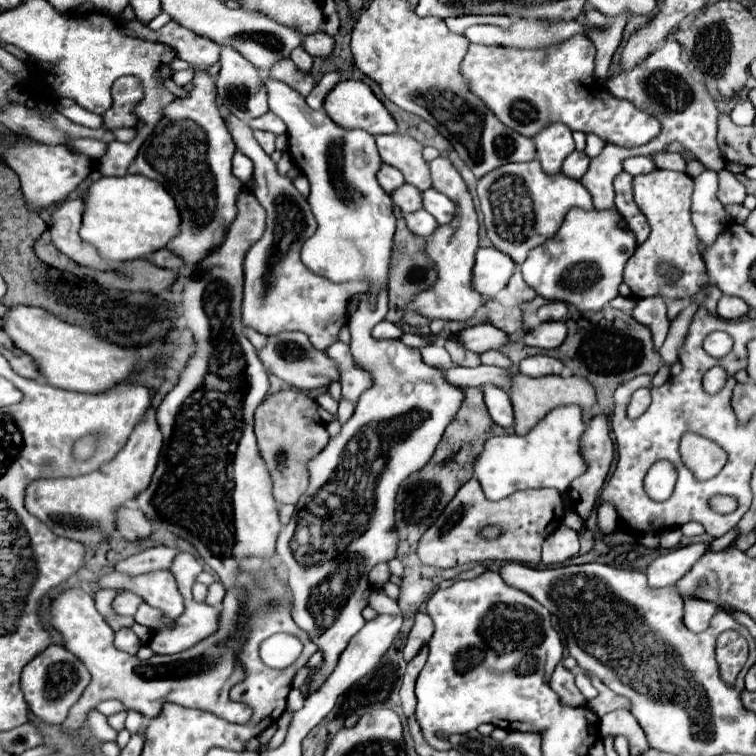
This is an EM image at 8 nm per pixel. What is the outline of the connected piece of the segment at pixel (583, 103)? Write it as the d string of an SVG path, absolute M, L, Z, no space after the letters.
M574 35L566 41L560 41L558 45L548 45L542 49L488 47L472 43L462 61L462 75L468 79L470 91L478 95L504 125L526 137L534 137L544 127L556 121L566 123L572 131L594 133L608 145L638 147L658 137L660 121L656 121L656 117L652 117L644 109L636 109L630 101L612 97L612 93L608 93L606 89L606 83L594 77L594 55L594 43L584 35Z

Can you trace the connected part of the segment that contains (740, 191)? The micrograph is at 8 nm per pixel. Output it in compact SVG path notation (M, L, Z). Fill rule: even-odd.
M722 169L718 173L720 177L720 189L718 189L718 201L722 205L736 205L746 199L746 187L736 179L734 173L728 169Z

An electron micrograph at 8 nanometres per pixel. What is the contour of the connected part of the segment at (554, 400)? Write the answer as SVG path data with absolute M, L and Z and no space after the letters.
M518 373L512 379L512 405L514 405L514 413L516 413L516 423L514 423L514 431L518 435L528 433L534 425L538 425L540 419L544 419L546 413L550 413L556 407L562 405L580 405L582 413L584 413L584 421L588 423L594 417L594 405L596 405L596 397L594 397L594 387L588 379L584 377L558 377L558 375L546 375L546 377L526 377L522 373Z

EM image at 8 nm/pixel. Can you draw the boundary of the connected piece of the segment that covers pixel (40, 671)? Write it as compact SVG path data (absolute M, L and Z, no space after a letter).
M50 645L36 659L32 659L22 671L24 699L30 711L34 711L34 715L46 725L60 725L66 719L70 707L80 699L88 683L90 673L84 667L84 663L62 645Z

